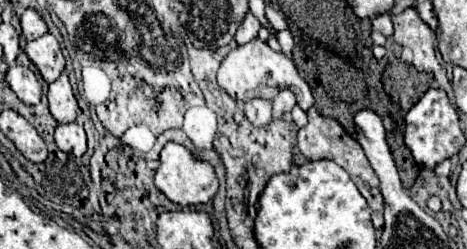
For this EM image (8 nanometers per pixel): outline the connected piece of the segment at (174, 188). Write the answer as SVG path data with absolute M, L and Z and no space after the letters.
M172 141L166 143L164 149L160 151L160 167L156 169L154 183L172 203L182 205L182 207L208 203L218 191L218 179L216 179L214 169L206 161L192 157L182 145L172 143Z

